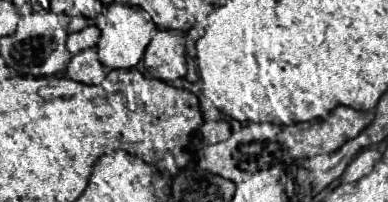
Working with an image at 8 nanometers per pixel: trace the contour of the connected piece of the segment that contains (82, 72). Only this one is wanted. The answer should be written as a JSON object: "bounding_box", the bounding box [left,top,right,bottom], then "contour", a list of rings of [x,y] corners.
{"bounding_box":[68,49,106,85],"contour":[[[84,49],[76,55],[72,55],[70,63],[68,63],[68,77],[80,83],[88,83],[88,85],[96,85],[106,77],[106,69],[102,67],[102,63],[98,61],[96,49]]]}

